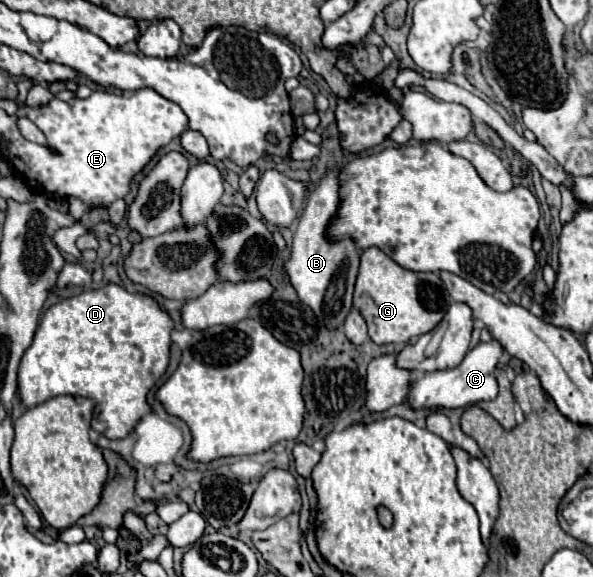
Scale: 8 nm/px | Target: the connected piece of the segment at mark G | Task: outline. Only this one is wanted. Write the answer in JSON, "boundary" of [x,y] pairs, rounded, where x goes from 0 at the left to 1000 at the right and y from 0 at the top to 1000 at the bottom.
{"boundary":[[[617,430],[607,444],[607,475],[597,503],[597,534],[617,551],[634,596],[681,600],[691,586],[725,575],[752,544],[755,506],[732,471],[695,471],[671,461],[641,430]]]}

